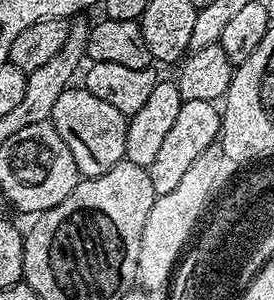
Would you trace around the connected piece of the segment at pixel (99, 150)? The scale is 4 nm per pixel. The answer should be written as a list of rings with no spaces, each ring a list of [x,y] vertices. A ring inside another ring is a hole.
[[[69,85],[61,93],[54,104],[50,122],[58,137],[66,141],[66,149],[70,149],[76,170],[83,178],[93,179],[125,162],[128,119],[118,113],[114,105],[94,97],[94,93],[84,90],[83,86]]]

